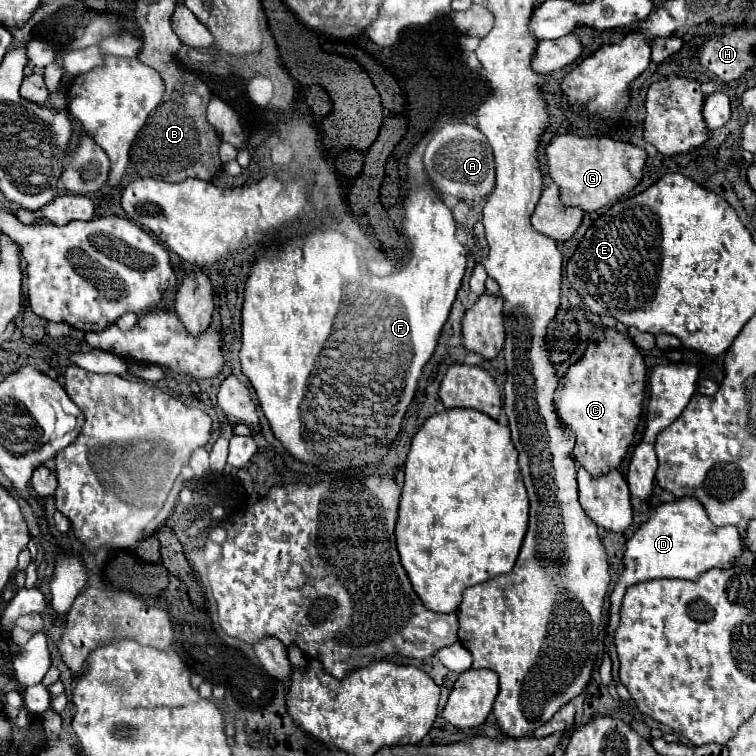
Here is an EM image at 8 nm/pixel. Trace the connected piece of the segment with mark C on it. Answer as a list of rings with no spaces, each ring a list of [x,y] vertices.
[[[597,328],[595,344],[567,370],[555,390],[557,412],[567,422],[567,428],[577,434],[573,450],[577,466],[601,476],[621,464],[641,416],[645,376],[645,362],[629,334],[617,328]]]

